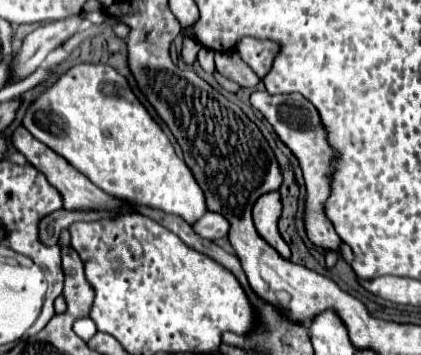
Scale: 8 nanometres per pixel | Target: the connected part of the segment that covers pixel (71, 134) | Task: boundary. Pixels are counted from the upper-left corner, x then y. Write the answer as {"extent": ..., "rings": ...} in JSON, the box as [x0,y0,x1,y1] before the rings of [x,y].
{"extent":[23,63,207,225],"rings":[[[79,63],[29,103],[23,125],[105,193],[183,217],[193,225],[207,213],[203,191],[175,155],[169,137],[109,65]]]}

